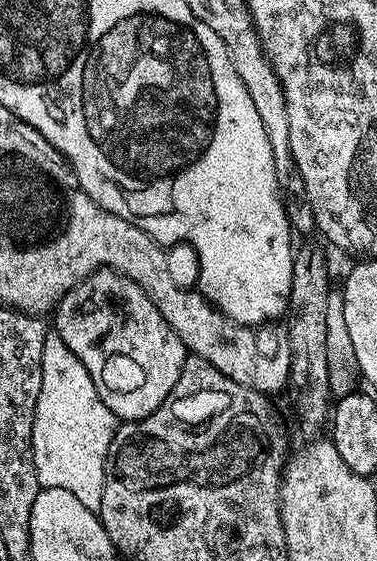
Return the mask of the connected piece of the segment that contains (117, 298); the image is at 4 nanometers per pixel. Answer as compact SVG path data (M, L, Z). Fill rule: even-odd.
M111 268L92 272L77 288L62 297L54 309L55 316L55 332L66 346L70 346L70 350L74 350L82 366L86 366L102 402L106 402L113 416L124 422L141 420L158 410L158 406L172 396L178 374L182 374L185 346L166 318L162 318L158 306L154 306L152 299L122 272Z

